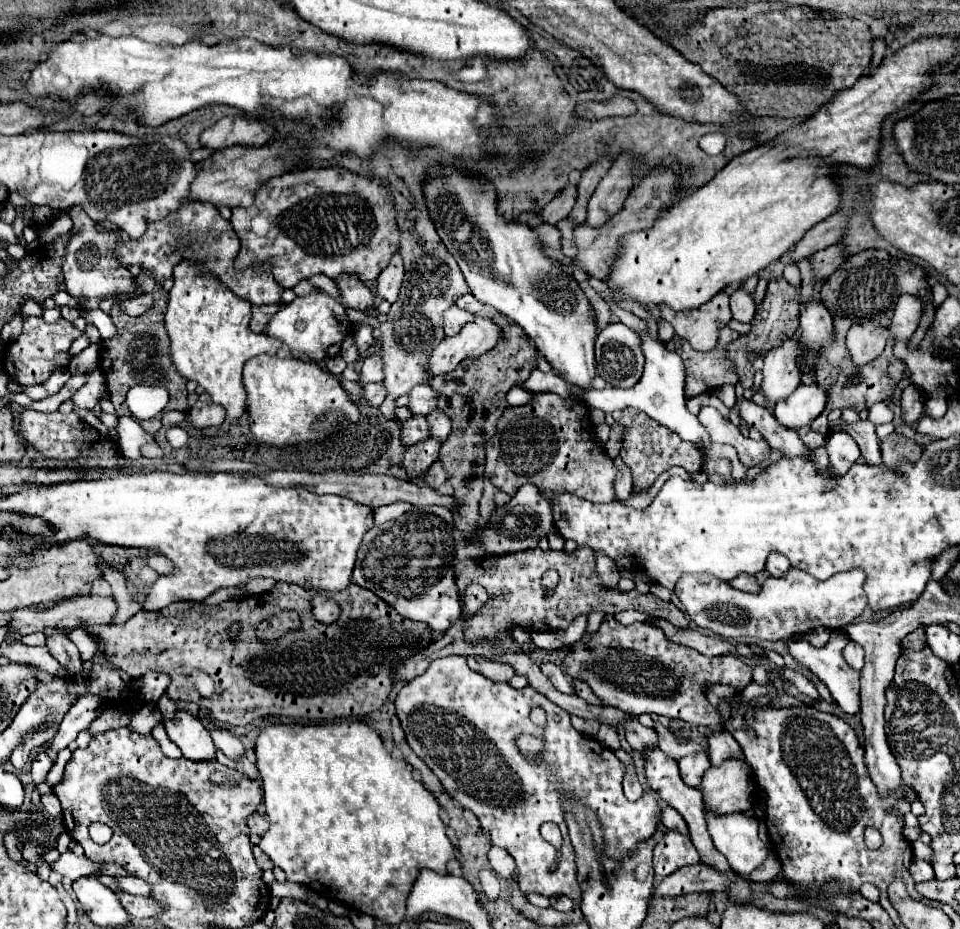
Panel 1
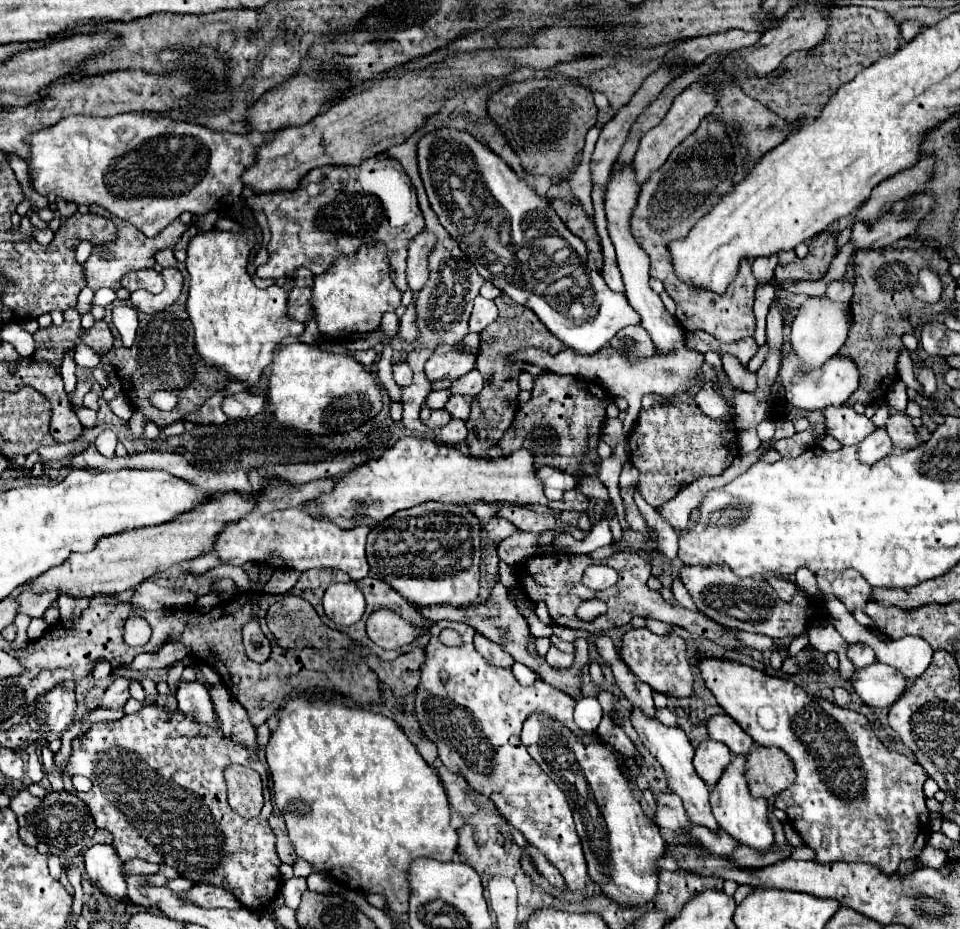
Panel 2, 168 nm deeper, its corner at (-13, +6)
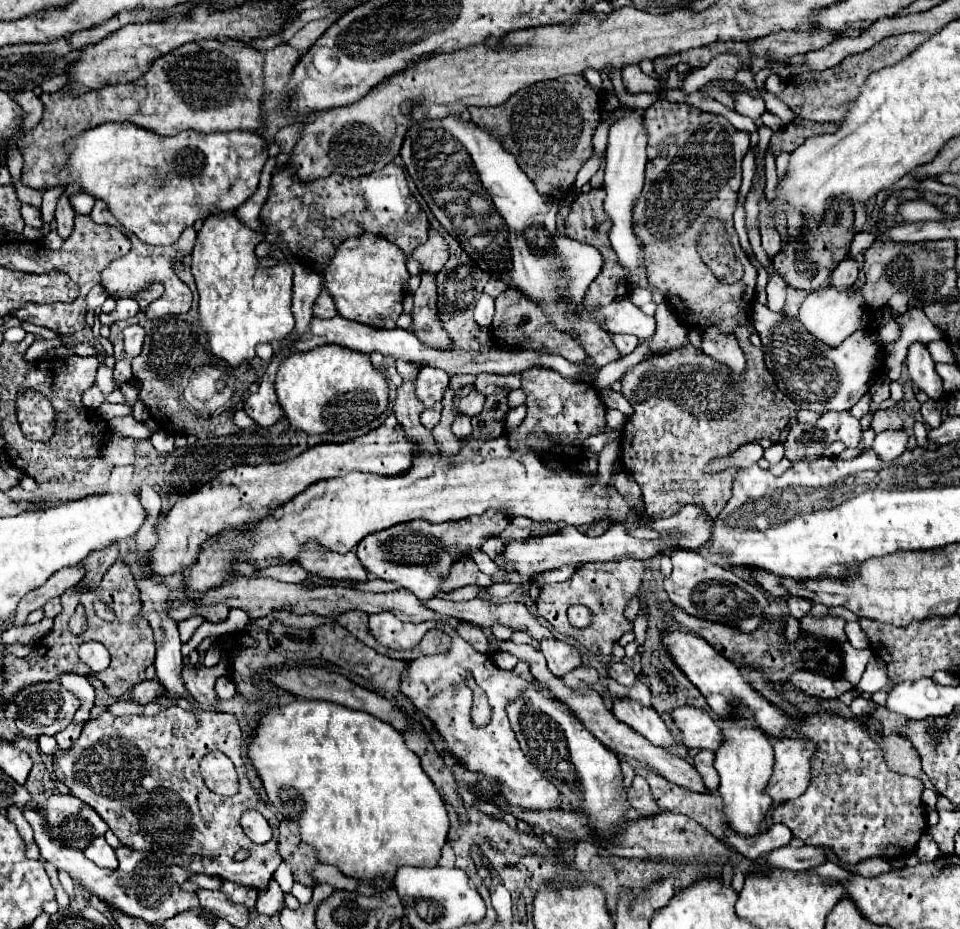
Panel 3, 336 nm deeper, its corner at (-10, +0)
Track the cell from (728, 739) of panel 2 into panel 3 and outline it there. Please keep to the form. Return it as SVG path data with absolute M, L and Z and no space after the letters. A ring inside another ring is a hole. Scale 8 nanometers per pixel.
M683 705L671 713L671 719L681 731L681 745L685 745L687 749L719 749L721 729L705 711Z

